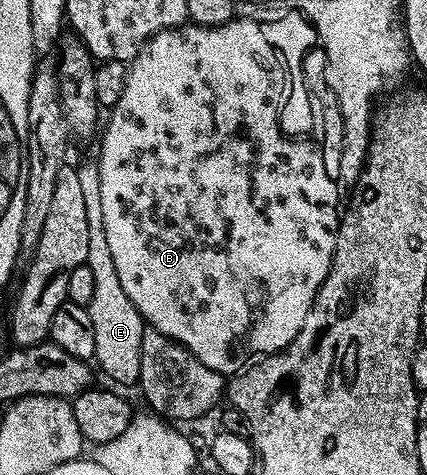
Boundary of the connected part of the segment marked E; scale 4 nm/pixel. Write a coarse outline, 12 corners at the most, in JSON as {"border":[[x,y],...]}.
{"border":[[80,168],[91,245],[95,363],[136,388],[147,330],[103,229],[101,173]]}

